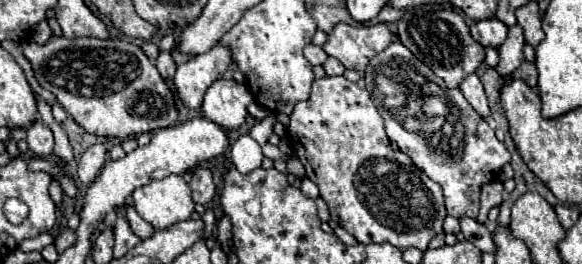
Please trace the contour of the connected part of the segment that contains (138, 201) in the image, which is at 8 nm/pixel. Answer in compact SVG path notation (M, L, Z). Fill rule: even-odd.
M170 174L162 180L152 180L150 184L136 188L132 194L132 204L136 212L156 230L170 228L176 222L188 220L194 212L190 186L182 176L176 174Z

